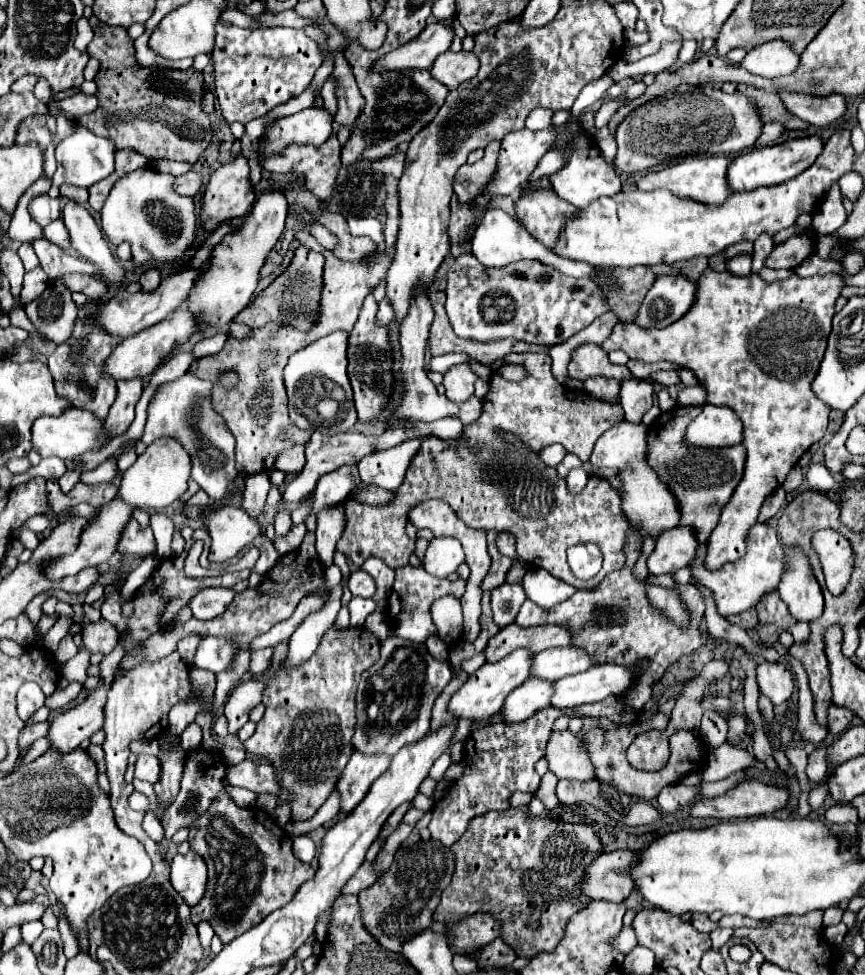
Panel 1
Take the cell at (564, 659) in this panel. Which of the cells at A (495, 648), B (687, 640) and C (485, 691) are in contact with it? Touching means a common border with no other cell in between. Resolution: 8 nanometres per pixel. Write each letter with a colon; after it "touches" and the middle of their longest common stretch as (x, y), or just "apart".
A: touches (550, 648)
B: touches (584, 651)
C: touches (530, 666)

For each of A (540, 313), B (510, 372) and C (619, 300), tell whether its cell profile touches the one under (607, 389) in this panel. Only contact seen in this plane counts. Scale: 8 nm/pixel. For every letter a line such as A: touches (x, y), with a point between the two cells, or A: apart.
A: apart
B: apart
C: apart

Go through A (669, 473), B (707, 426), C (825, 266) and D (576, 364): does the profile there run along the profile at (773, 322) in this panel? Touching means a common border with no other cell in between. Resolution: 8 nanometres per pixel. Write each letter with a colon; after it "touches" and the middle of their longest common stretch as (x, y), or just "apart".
A: touches (732, 492)
B: touches (735, 414)
C: touches (818, 274)
D: touches (603, 349)

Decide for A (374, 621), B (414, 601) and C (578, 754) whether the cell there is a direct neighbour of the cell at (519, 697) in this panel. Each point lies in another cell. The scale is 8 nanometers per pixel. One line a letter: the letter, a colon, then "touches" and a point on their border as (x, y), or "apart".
A: apart
B: apart
C: apart

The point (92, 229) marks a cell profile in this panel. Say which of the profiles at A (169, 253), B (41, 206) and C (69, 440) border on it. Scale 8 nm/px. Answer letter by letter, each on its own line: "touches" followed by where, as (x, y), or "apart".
A: touches (104, 235)
B: touches (61, 209)
C: apart

